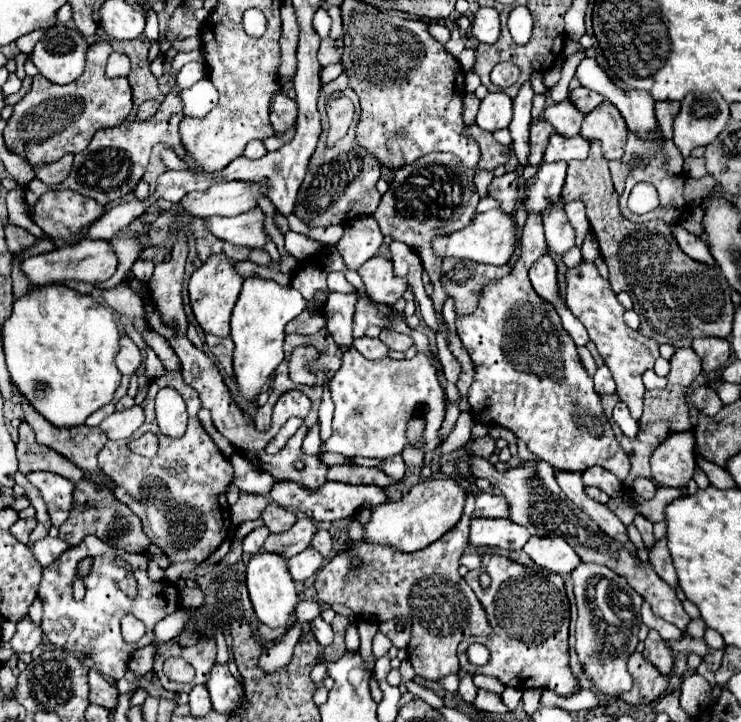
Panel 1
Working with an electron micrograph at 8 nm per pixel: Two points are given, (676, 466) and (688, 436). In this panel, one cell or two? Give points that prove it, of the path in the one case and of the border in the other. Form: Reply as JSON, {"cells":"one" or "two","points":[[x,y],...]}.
{"cells":"one","points":[[673,460]]}

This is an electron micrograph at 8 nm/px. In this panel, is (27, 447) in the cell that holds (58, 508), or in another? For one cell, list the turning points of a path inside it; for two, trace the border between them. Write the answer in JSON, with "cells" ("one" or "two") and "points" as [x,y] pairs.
{"cells":"two","points":[[26,475],[34,471],[53,472],[53,474],[59,474],[59,476],[64,476],[67,480],[76,483]]}

